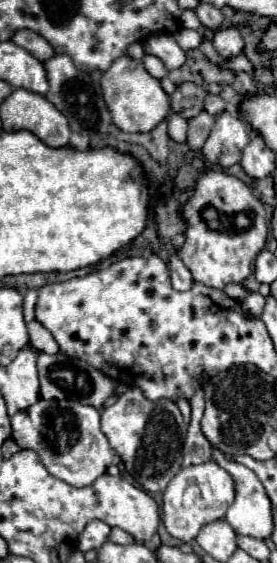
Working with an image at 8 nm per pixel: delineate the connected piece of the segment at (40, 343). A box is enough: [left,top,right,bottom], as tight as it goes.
[27,320,59,354]

